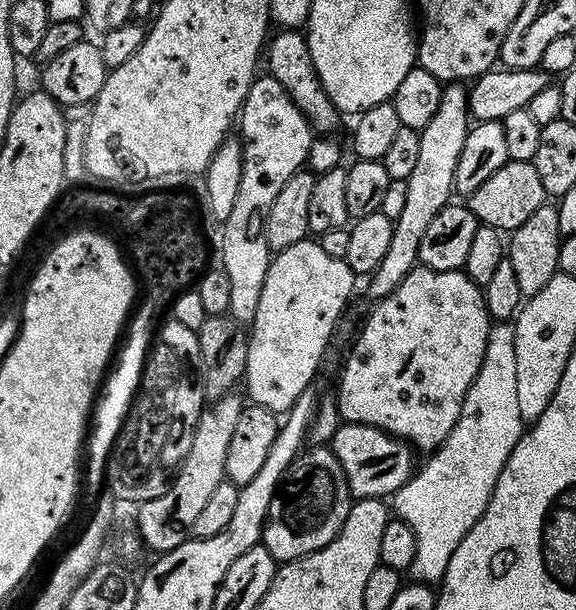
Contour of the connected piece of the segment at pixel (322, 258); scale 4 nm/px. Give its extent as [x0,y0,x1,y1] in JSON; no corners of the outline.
[245,240,357,412]

